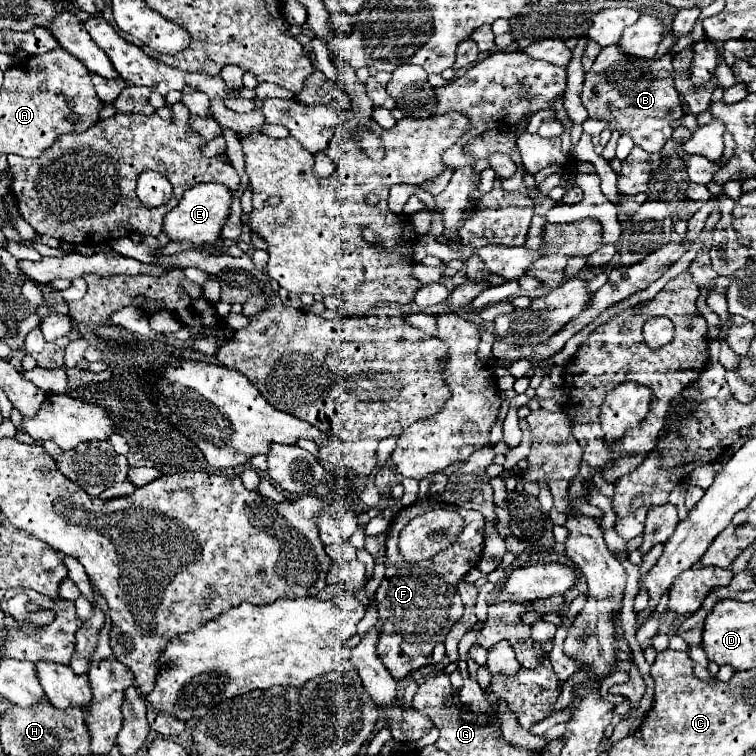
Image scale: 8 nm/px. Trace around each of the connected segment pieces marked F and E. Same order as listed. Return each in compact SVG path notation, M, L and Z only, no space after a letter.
M427 498L411 506L405 506L395 516L395 520L390 523L387 537L387 562L385 562L387 572L375 594L379 608L379 622L383 628L377 644L377 654L393 678L403 678L405 674L431 664L431 652L435 644L445 642L445 636L451 630L451 626L463 616L463 602L461 594L457 592L457 582L471 568L477 566L483 552L483 528L485 528L483 516L475 510L455 508L463 516L465 526L459 534L459 540L453 542L453 546L449 546L445 552L439 552L429 560L415 564L399 558L398 535L407 524L407 520L419 516L419 504L447 506L445 502Z
M199 184L191 188L179 204L165 214L163 218L163 232L171 242L191 242L195 246L203 244L215 244L221 236L221 228L229 216L231 208L231 190L223 184Z

